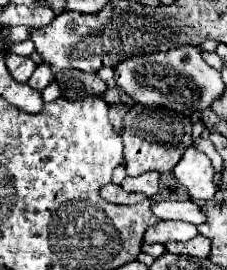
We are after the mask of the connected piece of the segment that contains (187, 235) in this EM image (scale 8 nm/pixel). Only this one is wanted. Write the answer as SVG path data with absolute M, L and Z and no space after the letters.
M159 221L145 231L145 243L165 243L165 241L189 241L197 235L197 227L185 221Z

